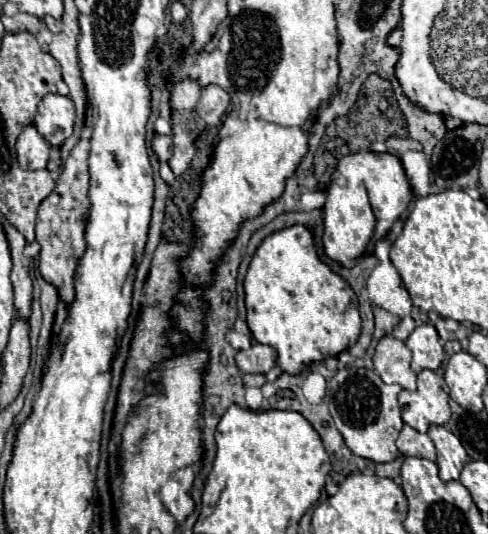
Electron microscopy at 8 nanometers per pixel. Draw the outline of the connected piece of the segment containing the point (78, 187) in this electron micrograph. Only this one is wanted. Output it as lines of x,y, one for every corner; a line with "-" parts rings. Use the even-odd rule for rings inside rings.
78,140
74,150
70,152
64,170
56,182
52,194
38,206
38,220
36,220
36,240
40,242
40,272
42,276
58,288
60,298
70,304
74,298
74,270
80,256
86,250
84,242
84,228
88,218
88,152
90,140

